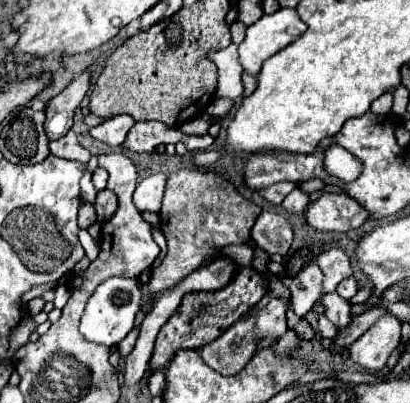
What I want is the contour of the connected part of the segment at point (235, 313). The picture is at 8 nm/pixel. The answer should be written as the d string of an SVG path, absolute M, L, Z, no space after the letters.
M243 267L237 271L233 281L219 291L199 291L199 293L187 293L179 305L179 309L169 317L169 321L161 327L157 341L155 341L155 351L149 363L149 373L157 369L165 369L171 363L171 357L179 349L201 349L207 343L215 341L225 329L229 329L235 321L239 321L249 309L253 309L259 299L267 295L267 281L263 275L259 275L251 267Z

